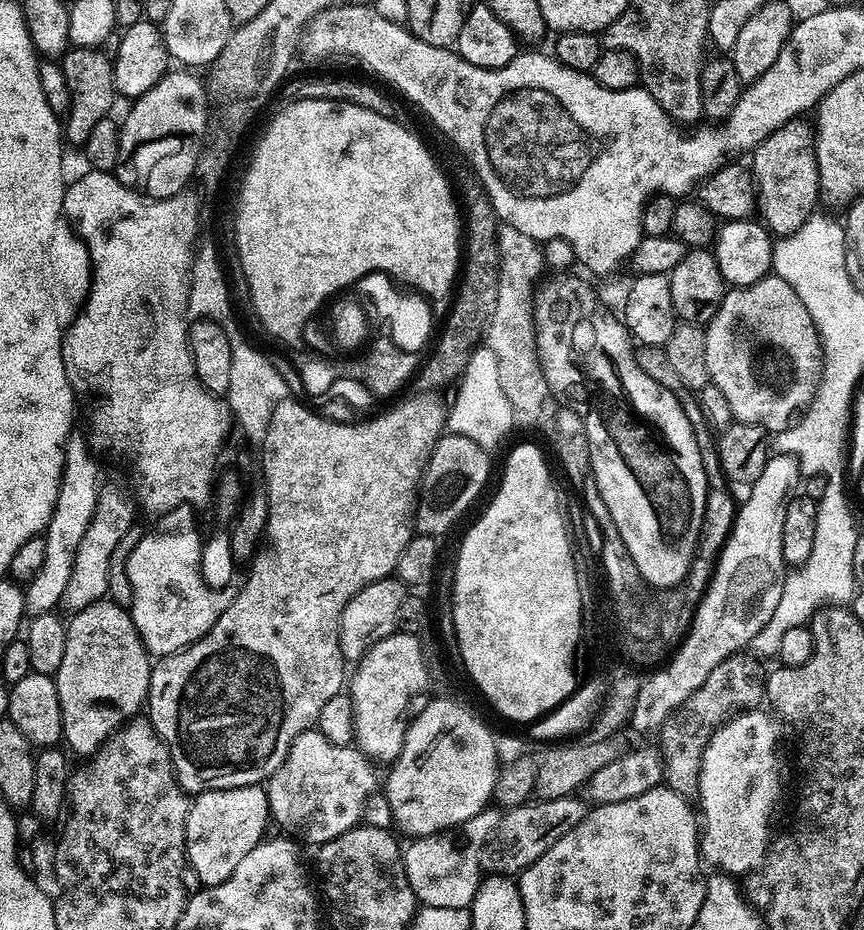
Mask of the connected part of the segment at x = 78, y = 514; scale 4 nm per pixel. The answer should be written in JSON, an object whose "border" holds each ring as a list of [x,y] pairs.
{"border":[[[83,439],[80,440],[69,440],[68,449],[64,452],[64,473],[58,490],[58,502],[43,533],[46,562],[42,562],[42,570],[38,570],[38,574],[33,580],[27,581],[24,588],[24,610],[29,617],[56,612],[61,607],[66,582],[70,580],[72,554],[82,540],[82,534],[86,534],[86,526],[90,526],[90,518],[94,514],[96,493],[101,487],[102,479],[100,480],[100,472],[96,469],[97,457],[90,451],[89,445]]]}

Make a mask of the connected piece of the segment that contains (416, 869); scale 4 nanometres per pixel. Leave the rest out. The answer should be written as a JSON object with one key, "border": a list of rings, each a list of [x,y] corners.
{"border":[[[489,806],[483,812],[466,818],[453,828],[418,836],[403,849],[406,882],[414,890],[417,901],[430,908],[468,908],[482,879],[480,859],[486,842],[498,830],[502,812],[499,807]]]}

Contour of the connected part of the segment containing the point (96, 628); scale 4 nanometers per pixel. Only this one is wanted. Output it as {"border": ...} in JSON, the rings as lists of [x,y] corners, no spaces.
{"border":[[[105,598],[86,606],[80,612],[71,613],[70,619],[66,624],[66,650],[62,666],[58,666],[54,679],[58,686],[58,702],[62,706],[63,743],[68,743],[82,755],[80,757],[86,758],[117,728],[135,717],[139,708],[141,711],[145,707],[153,661],[134,626],[131,611],[125,605],[115,604],[111,598]]]}

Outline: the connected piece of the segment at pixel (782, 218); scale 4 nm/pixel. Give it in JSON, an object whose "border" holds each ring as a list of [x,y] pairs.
{"border":[[[797,118],[786,122],[767,136],[750,156],[752,175],[758,187],[758,212],[763,223],[776,234],[787,234],[802,227],[818,208],[820,175],[816,161],[816,133],[813,125],[806,121]]]}

